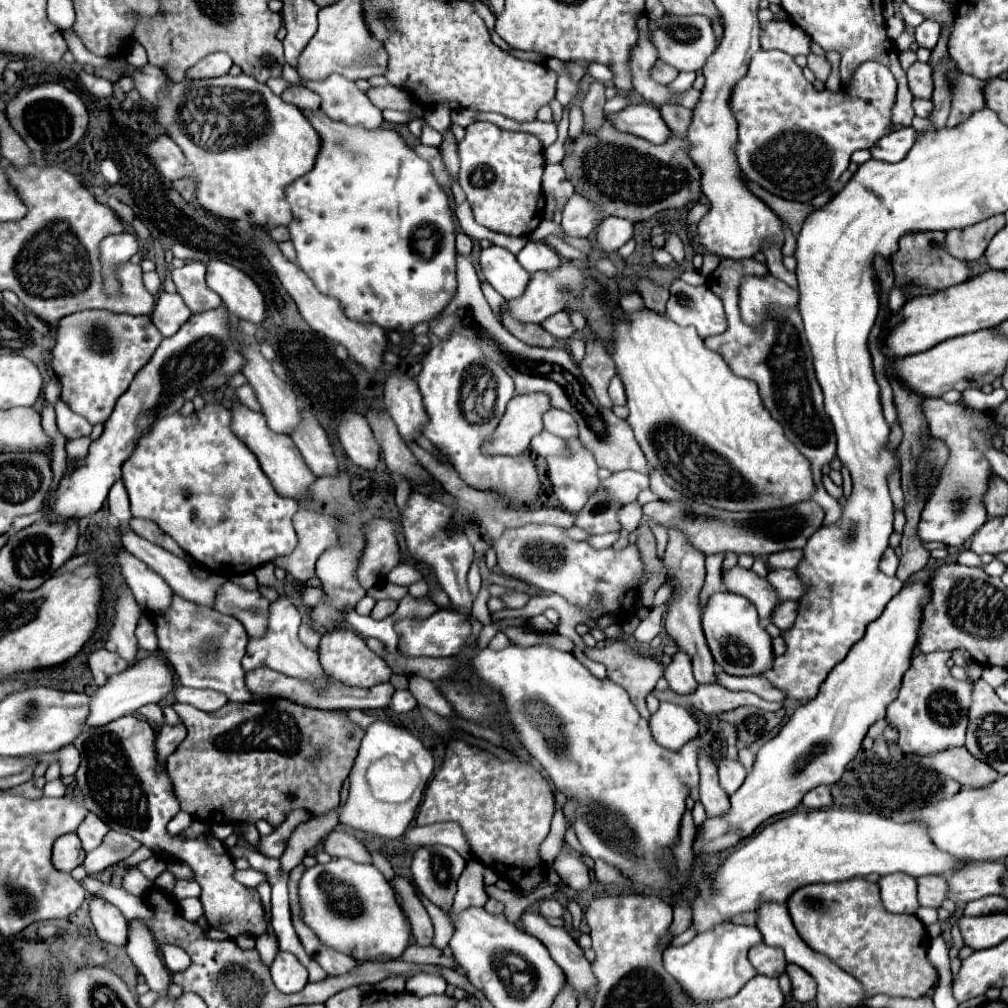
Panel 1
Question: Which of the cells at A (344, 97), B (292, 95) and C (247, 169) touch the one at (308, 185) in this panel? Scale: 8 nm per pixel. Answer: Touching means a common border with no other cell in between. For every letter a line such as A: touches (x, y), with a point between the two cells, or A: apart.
A: touches (346, 123)
B: touches (311, 110)
C: touches (307, 171)

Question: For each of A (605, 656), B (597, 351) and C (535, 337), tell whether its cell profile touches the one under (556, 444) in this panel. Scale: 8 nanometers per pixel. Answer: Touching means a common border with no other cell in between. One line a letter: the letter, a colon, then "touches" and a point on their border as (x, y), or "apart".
A: apart
B: apart
C: apart

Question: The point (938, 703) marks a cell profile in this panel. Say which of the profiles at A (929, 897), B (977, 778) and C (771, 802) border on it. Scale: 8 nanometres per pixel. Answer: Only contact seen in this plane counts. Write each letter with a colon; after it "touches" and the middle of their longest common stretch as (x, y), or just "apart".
A: apart
B: touches (947, 748)
C: touches (900, 687)

